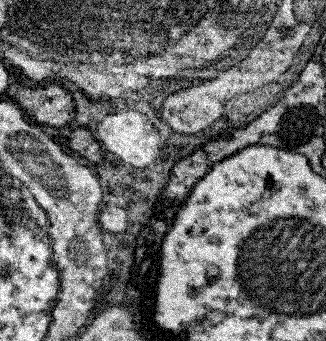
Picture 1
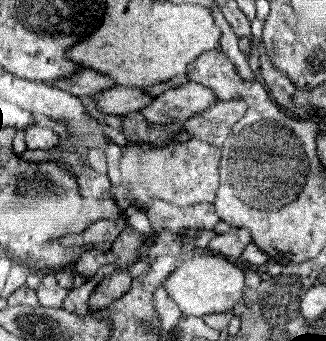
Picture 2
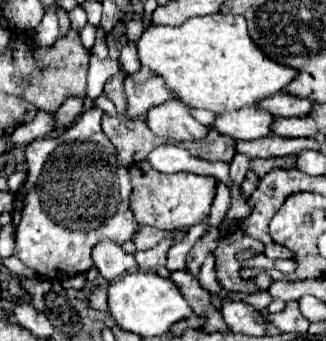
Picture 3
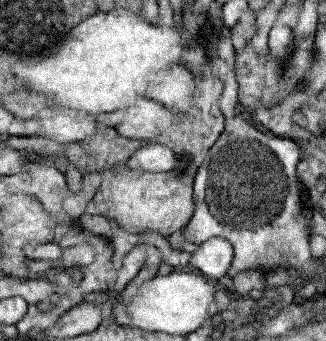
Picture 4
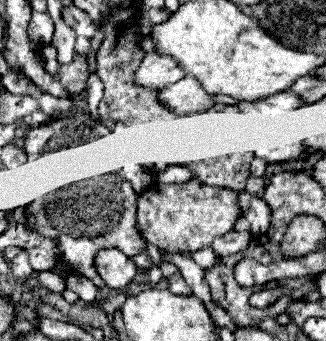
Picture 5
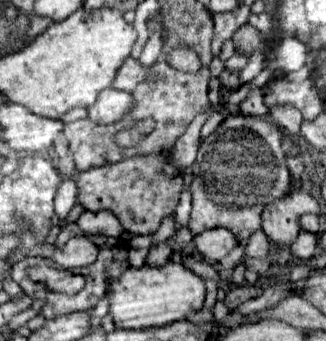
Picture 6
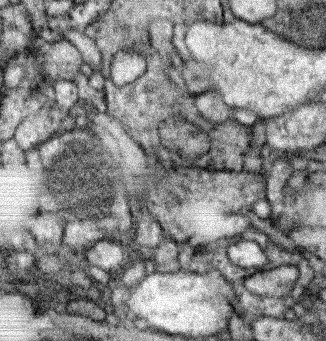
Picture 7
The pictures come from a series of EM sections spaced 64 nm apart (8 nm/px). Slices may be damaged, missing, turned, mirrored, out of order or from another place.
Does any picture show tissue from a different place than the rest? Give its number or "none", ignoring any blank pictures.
1

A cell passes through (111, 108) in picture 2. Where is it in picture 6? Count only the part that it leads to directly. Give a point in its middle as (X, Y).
(22, 131)

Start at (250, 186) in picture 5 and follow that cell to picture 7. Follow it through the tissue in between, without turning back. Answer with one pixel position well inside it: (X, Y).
(252, 161)

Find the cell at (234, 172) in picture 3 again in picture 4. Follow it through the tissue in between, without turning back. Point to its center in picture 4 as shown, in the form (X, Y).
(76, 157)

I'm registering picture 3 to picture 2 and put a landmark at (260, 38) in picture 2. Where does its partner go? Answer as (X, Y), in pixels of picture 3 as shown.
(89, 58)

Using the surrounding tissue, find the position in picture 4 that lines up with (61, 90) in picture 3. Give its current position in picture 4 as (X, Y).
(264, 90)

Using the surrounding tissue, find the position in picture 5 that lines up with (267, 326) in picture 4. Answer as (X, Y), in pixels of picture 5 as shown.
(59, 329)

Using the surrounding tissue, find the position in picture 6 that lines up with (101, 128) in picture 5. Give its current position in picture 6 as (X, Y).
(211, 131)

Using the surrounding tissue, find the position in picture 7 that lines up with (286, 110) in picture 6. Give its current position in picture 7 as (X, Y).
(29, 127)

